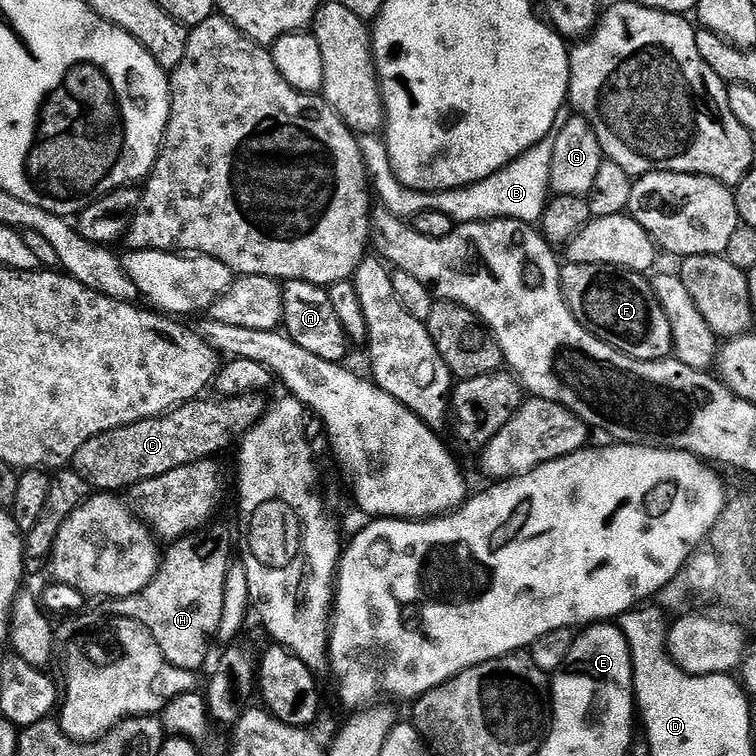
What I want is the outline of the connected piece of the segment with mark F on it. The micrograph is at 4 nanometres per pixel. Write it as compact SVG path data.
M568 262L560 269L560 284L570 310L602 342L635 360L661 359L664 348L674 347L670 318L645 273L602 263Z

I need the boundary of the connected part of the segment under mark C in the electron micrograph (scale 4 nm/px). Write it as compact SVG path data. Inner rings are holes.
M248 392L227 397L223 402L216 398L189 400L187 404L181 404L163 416L123 424L121 428L90 438L90 442L78 450L71 467L82 474L82 478L86 478L93 489L104 494L119 493L119 488L131 489L132 485L141 484L144 480L171 477L171 472L187 464L196 466L212 458L215 452L222 451L231 440L239 441L264 416L266 403L263 398L256 392Z

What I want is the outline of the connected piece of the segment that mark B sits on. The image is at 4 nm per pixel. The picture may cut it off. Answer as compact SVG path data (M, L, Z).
M364 134L359 141L364 164L368 168L370 188L379 207L390 210L390 214L400 220L412 222L418 214L438 210L438 214L446 214L457 225L483 220L521 220L523 224L536 226L541 223L550 201L551 159L555 144L552 138L538 142L502 170L450 192L419 192L408 188L394 174L388 157L388 145L379 135Z

